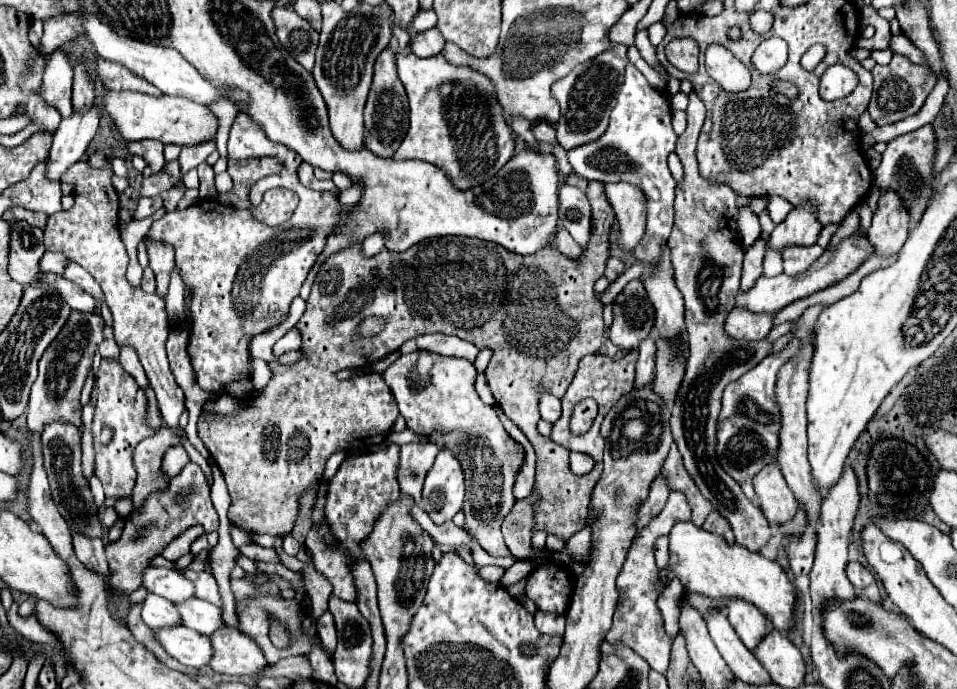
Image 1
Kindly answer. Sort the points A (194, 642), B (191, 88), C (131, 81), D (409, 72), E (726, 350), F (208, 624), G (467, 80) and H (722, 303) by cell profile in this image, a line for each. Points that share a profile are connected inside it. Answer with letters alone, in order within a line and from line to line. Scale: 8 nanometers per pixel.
A
B
C
D G
E H
F

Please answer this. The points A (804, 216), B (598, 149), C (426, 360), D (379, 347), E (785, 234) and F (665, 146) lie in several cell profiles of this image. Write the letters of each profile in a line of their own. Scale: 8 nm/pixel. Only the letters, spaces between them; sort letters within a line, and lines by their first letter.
A E
B F
C
D

